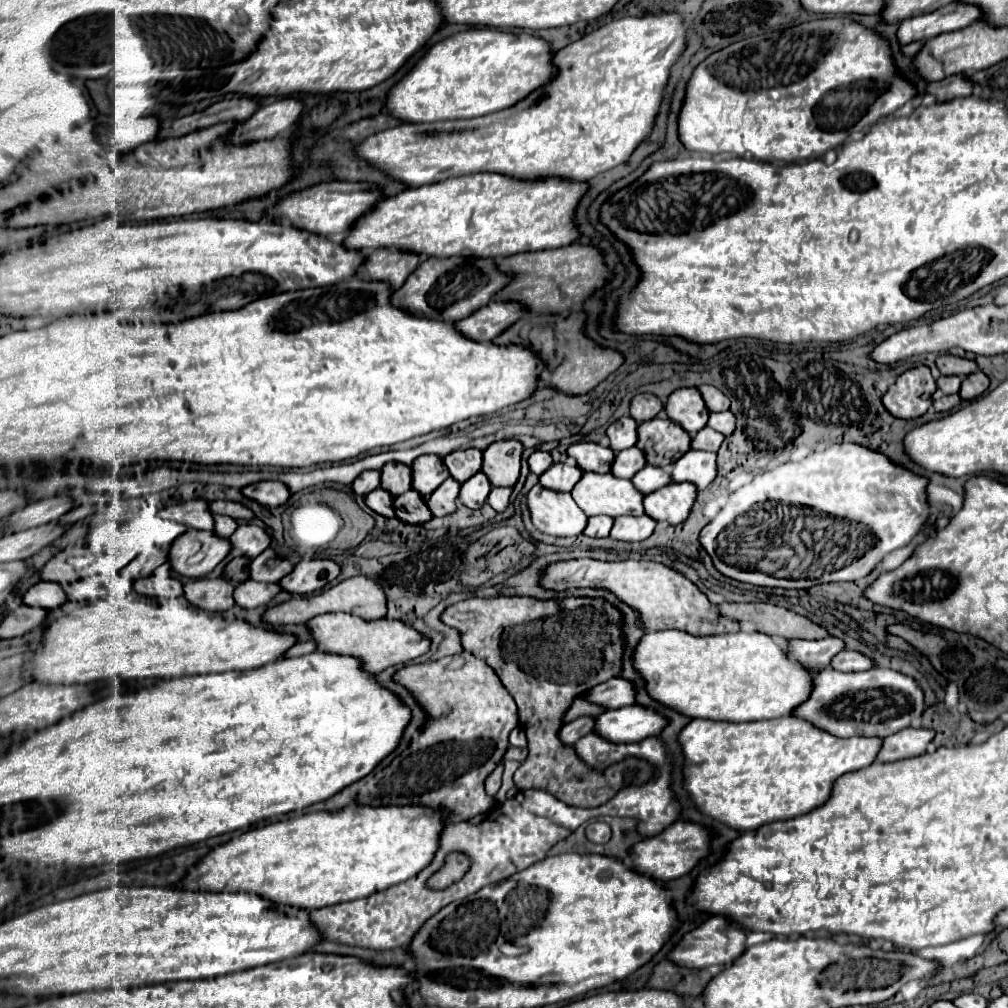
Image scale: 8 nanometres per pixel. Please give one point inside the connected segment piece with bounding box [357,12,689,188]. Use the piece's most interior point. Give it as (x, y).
(602, 107)

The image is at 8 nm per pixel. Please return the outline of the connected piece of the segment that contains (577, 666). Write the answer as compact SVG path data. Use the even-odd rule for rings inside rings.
M473 596L473 598L461 600L461 602L453 604L453 606L449 606L449 608L443 612L441 620L443 620L447 626L453 626L453 628L461 630L463 648L469 650L469 652L473 652L475 656L481 656L481 658L499 674L501 682L505 684L505 688L509 690L509 694L511 694L511 696L515 698L515 702L517 702L517 708L519 708L519 724L525 728L525 734L527 734L527 740L529 740L529 756L527 756L527 760L517 768L517 772L515 772L515 776L513 776L515 786L517 786L519 790L523 790L523 788L545 788L545 790L549 790L553 796L557 796L559 800L563 800L565 804L591 808L591 806L601 806L601 804L605 804L607 800L611 800L611 798L623 788L623 772L625 772L627 768L631 768L631 766L633 766L635 762L639 762L639 760L635 760L635 758L625 758L623 762L617 762L617 764L613 764L613 766L609 766L609 768L597 770L597 768L591 768L589 764L585 764L585 762L577 756L575 748L563 744L561 738L559 738L559 732L561 732L561 728L563 728L563 716L565 716L565 712L571 708L573 700L575 700L579 694L587 692L589 688L593 688L593 686L597 686L597 684L601 684L601 682L605 682L605 680L609 680L609 678L615 678L615 676L621 672L623 652L625 652L625 646L627 646L627 638L625 638L625 632L623 632L623 626L625 626L623 612L621 612L619 608L615 608L611 602L607 602L607 600L603 600L603 598L575 598L575 596L571 596L571 598L563 598L563 600L537 600L537 598L531 598L531 596L491 596L491 598Z

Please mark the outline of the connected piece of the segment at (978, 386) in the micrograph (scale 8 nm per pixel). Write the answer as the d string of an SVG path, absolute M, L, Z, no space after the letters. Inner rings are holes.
M973 372L961 382L959 396L963 400L973 400L973 398L981 396L987 390L987 386L989 386L989 378L983 372Z

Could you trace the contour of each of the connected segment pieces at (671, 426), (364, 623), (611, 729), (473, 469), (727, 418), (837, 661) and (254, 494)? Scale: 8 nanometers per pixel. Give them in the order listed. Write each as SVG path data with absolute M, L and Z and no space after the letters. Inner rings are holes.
M653 418L637 428L637 448L643 450L647 464L669 466L691 450L691 436L669 418Z
M329 612L329 614L315 616L307 624L313 632L313 638L319 642L319 650L357 656L361 658L365 670L371 674L379 674L389 666L419 658L431 648L431 638L423 636L421 632L417 632L415 628L407 626L401 620L389 620L389 618L363 620L353 614L345 614L345 612Z
M633 704L597 716L595 732L613 742L641 742L649 736L659 736L667 724L669 720L661 712Z
M475 448L457 450L457 452L451 452L449 456L445 456L443 462L449 468L449 474L457 482L463 484L465 480L469 480L471 476L475 476L481 470L481 466L483 466L483 452L475 450Z
M725 410L725 412L713 412L709 416L709 426L725 436L731 436L735 432L735 416L731 410Z
M843 650L831 660L831 666L839 672L861 672L875 668L875 660L855 650Z
M263 480L263 482L255 482L255 484L249 484L241 490L247 498L251 500L257 500L259 504L267 506L267 508L275 508L275 506L281 506L289 500L291 492L285 484L281 482L273 482L273 480Z

